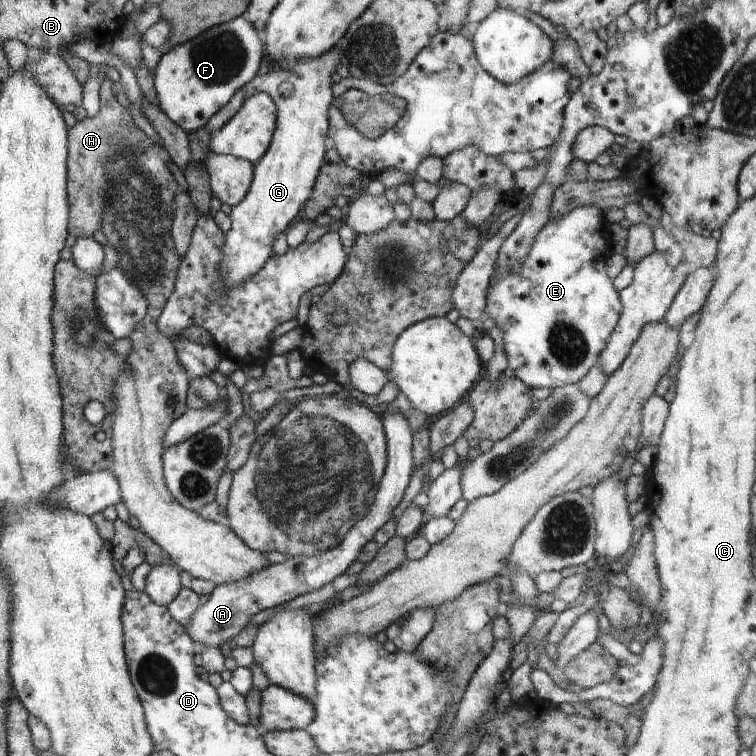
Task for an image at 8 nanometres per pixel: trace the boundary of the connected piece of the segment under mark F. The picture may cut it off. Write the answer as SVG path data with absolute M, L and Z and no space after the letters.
M247 13L213 26L193 39L164 51L153 72L157 104L182 130L198 130L230 102L238 89L258 75L264 56L264 42L251 25Z

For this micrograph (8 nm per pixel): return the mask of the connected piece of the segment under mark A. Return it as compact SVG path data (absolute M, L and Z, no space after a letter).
M396 404L382 406L378 412L387 438L387 465L370 510L367 510L367 513L350 527L346 538L343 538L334 550L327 550L321 555L296 555L284 563L269 564L268 567L247 579L216 585L208 597L203 599L190 618L190 622L184 626L196 646L220 648L238 636L240 631L250 623L254 614L279 607L296 596L312 592L337 576L345 574L352 562L358 559L360 550L374 538L376 531L393 518L394 509L400 504L415 468L413 433L408 425L408 419L402 415L403 412Z

